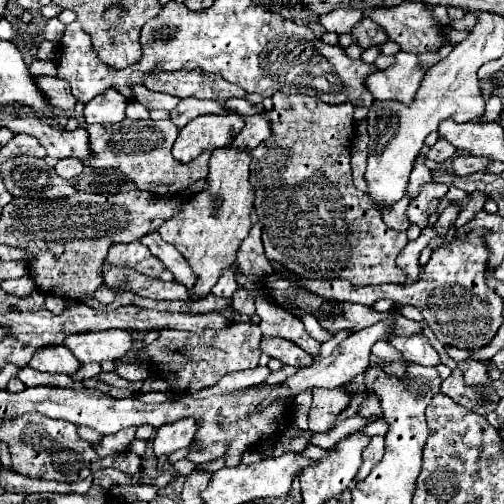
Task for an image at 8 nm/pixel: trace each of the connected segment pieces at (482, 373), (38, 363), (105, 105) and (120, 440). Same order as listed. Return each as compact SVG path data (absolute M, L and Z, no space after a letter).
M464 360L460 362L458 366L464 374L464 384L466 386L478 386L478 384L492 384L488 372L486 372L486 366L482 362L476 362L476 360Z
M58 344L58 348L36 350L28 366L40 372L50 372L50 374L62 372L72 376L80 368L80 362L72 356L72 352L64 344Z
M108 90L102 96L96 96L94 100L90 100L86 104L84 110L84 120L86 124L118 124L124 120L124 110L126 110L128 100L116 92L116 90Z
M126 428L126 430L120 430L116 434L102 436L102 440L98 444L92 444L92 448L94 448L94 452L98 452L98 456L120 454L120 452L128 450L128 446L134 438L136 438L136 428Z

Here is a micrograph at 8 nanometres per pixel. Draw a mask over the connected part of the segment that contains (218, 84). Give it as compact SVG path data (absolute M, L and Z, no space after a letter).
M176 70L176 72L164 72L160 76L149 76L144 80L146 88L153 92L163 92L188 98L208 98L224 102L226 98L246 98L246 92L220 76L202 74L198 70Z

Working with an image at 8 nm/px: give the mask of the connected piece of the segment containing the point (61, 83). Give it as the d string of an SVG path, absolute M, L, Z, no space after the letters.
M40 76L38 78L38 88L46 94L46 98L50 100L50 104L62 112L70 112L74 110L76 102L74 94L70 92L70 86L66 84L66 80L56 78L56 76Z

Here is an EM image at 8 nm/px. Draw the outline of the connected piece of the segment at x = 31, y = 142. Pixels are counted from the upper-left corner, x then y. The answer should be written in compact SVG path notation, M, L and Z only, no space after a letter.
M16 134L6 146L4 152L8 156L18 156L18 154L26 154L26 156L36 156L36 158L44 158L46 150L42 148L42 144L38 144L36 138L28 136L28 134Z

